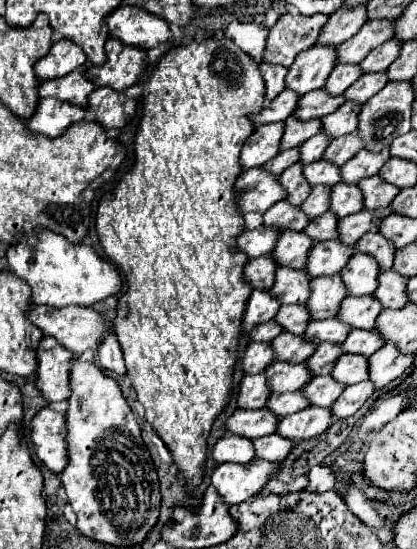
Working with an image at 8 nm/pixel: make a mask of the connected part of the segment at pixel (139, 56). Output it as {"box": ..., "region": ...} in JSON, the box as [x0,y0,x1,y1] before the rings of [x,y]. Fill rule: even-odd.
{"box":[87,39,149,91],"region":[[[117,39],[105,43],[107,63],[101,67],[89,67],[87,77],[97,87],[111,87],[115,91],[125,91],[127,87],[139,83],[141,75],[149,67],[147,51],[139,47],[129,47]]]}

